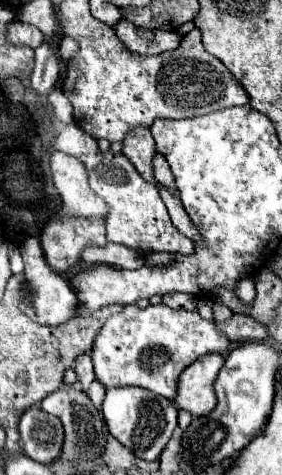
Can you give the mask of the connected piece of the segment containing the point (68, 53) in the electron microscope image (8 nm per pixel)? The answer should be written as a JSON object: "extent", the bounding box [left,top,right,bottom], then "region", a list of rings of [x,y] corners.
{"extent":[60,37,78,61],"region":[[[62,37],[62,41],[60,41],[60,55],[62,55],[64,61],[68,61],[68,59],[76,53],[76,49],[78,49],[76,45],[78,45],[78,43],[72,41],[70,37]]]}

